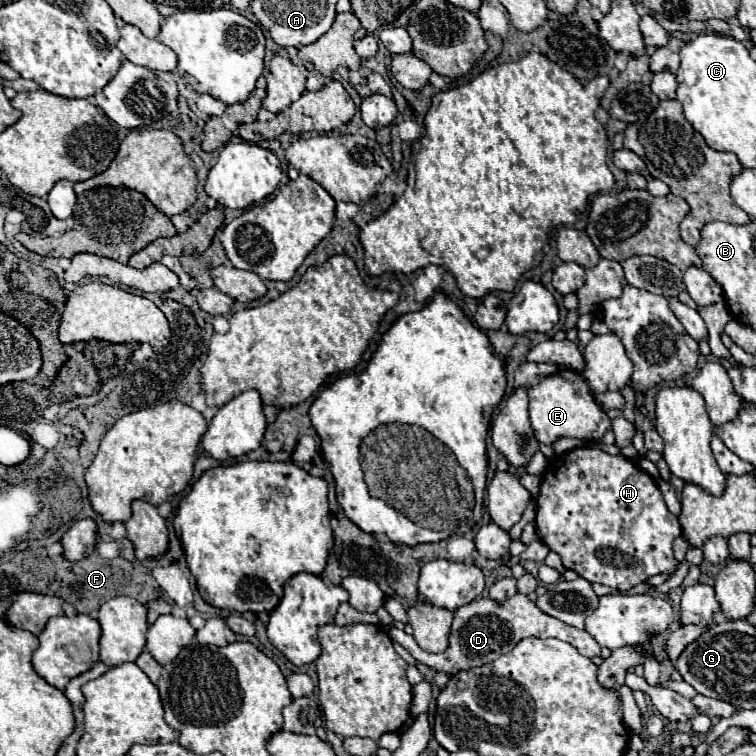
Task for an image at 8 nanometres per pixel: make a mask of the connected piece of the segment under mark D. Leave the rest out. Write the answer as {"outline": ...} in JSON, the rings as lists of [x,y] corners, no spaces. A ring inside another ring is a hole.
{"outline":[[[516,593],[514,597],[510,597],[510,601],[490,601],[490,597],[480,597],[464,607],[460,607],[454,613],[448,649],[442,653],[426,653],[424,649],[418,647],[414,637],[406,635],[402,629],[390,629],[388,635],[394,641],[398,641],[406,651],[410,651],[410,655],[418,663],[428,665],[430,669],[446,673],[446,675],[454,675],[454,673],[460,673],[466,669],[482,667],[484,663],[490,663],[504,653],[510,653],[516,647],[516,643],[522,641],[524,637],[540,637],[540,639],[556,637],[560,641],[574,645],[578,649],[578,653],[582,653],[584,657],[592,659],[592,657],[600,655],[600,645],[594,641],[594,637],[590,637],[590,633],[574,629],[574,627],[542,613],[542,609],[538,609],[538,605],[534,605],[534,601],[522,593]]]}

